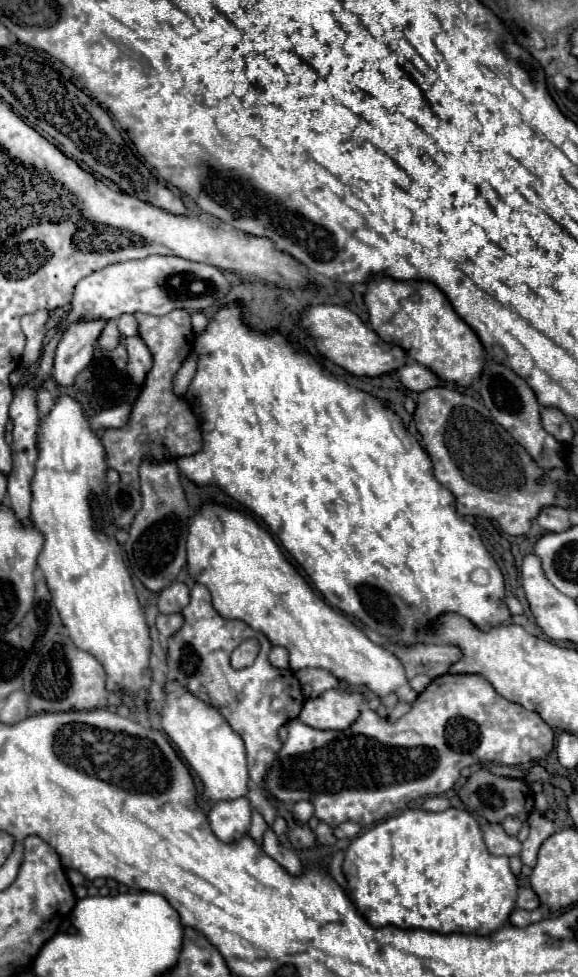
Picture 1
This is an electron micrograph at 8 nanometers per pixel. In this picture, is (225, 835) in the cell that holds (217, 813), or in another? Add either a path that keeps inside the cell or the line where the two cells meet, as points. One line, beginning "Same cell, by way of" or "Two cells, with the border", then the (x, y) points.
Same cell, by way of (216, 824)

